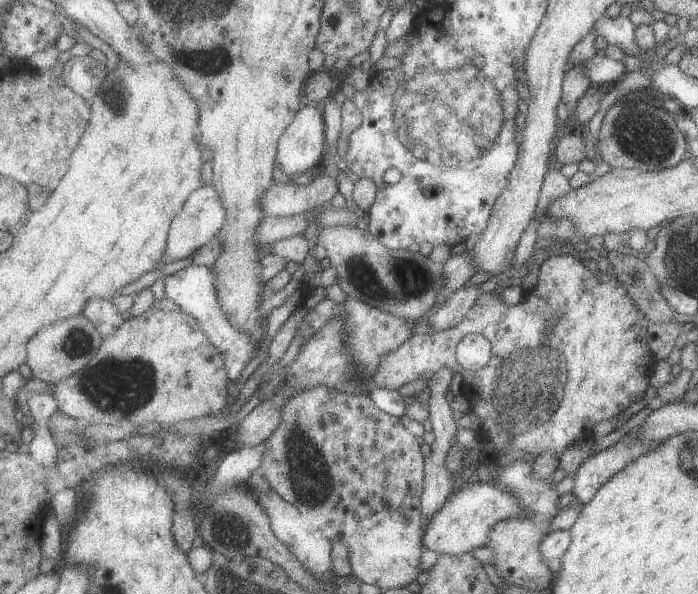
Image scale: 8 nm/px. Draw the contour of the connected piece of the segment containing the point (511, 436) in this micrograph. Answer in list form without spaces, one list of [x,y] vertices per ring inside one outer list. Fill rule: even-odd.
[[[550,254],[538,268],[535,287],[529,291],[525,291],[523,300],[516,306],[509,306],[503,298],[495,296],[492,292],[483,294],[483,296],[477,300],[477,304],[469,311],[469,314],[465,316],[465,320],[460,322],[455,328],[449,328],[449,330],[445,330],[445,332],[436,332],[435,334],[431,334],[430,332],[414,334],[405,344],[401,344],[397,350],[385,354],[385,356],[381,358],[381,366],[379,366],[379,370],[377,370],[377,378],[375,378],[373,386],[384,389],[399,389],[409,384],[409,382],[419,380],[419,378],[421,378],[421,380],[423,380],[423,378],[430,380],[432,376],[435,376],[435,374],[437,374],[439,370],[443,370],[443,368],[453,368],[453,372],[460,374],[465,381],[465,384],[461,383],[461,390],[463,390],[463,394],[471,400],[470,408],[472,411],[480,418],[480,422],[482,423],[480,433],[486,443],[487,451],[492,449],[492,451],[499,455],[499,452],[505,452],[505,450],[511,449],[518,455],[531,454],[531,456],[537,457],[547,450],[547,452],[553,452],[555,456],[560,457],[566,447],[580,440],[591,438],[591,430],[600,420],[617,417],[619,412],[623,412],[630,404],[641,400],[645,395],[645,390],[647,386],[649,386],[649,375],[651,374],[652,366],[655,361],[651,352],[649,352],[649,348],[647,348],[647,344],[645,344],[645,331],[647,325],[648,322],[643,317],[643,314],[638,310],[638,307],[635,306],[635,302],[629,298],[629,294],[626,292],[625,288],[623,288],[623,284],[619,284],[619,280],[616,280],[612,272],[596,272],[593,274],[588,268],[585,268],[581,260],[573,257],[571,254],[561,256],[553,256]],[[473,333],[489,338],[492,342],[493,358],[492,362],[489,362],[489,365],[484,369],[469,372],[458,362],[457,349],[463,338]]]

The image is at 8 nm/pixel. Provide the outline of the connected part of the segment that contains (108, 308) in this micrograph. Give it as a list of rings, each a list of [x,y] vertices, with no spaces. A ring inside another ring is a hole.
[[[91,298],[83,313],[95,324],[95,328],[101,332],[103,338],[115,334],[124,323],[123,316],[113,304],[112,299]]]

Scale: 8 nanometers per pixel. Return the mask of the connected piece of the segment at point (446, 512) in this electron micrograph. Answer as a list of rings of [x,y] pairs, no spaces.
[[[490,482],[465,483],[459,490],[453,490],[445,506],[431,518],[429,526],[424,528],[425,548],[437,554],[459,555],[471,553],[475,548],[487,547],[491,542],[491,530],[501,520],[519,518],[525,510],[508,492],[493,486]]]

